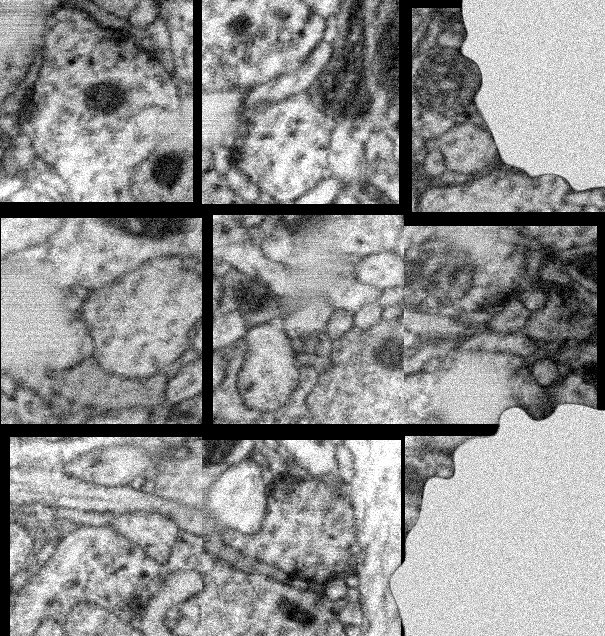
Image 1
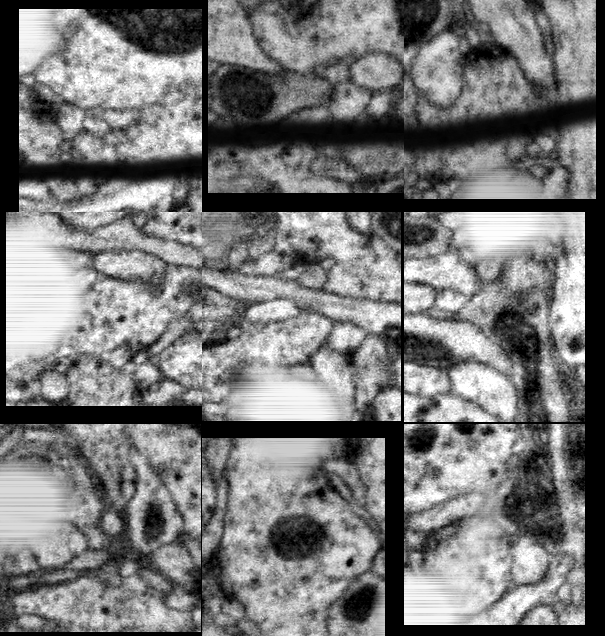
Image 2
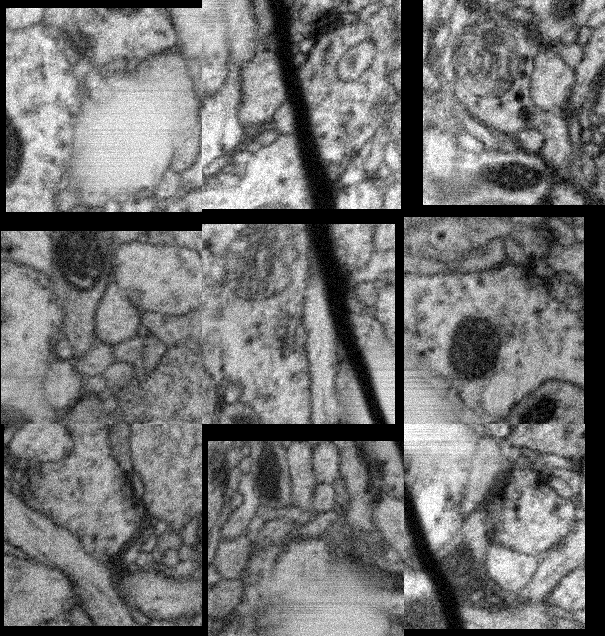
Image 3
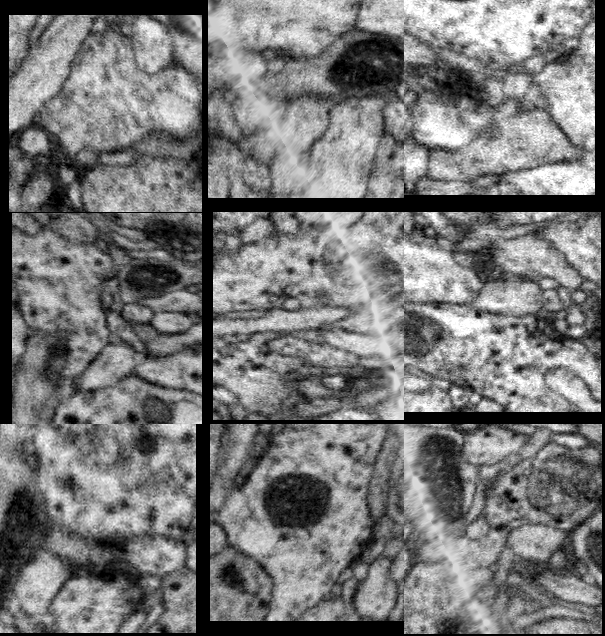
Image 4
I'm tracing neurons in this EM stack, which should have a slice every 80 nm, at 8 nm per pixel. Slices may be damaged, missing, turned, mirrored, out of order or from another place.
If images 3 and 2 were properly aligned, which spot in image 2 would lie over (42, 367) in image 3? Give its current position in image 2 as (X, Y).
(355, 57)

